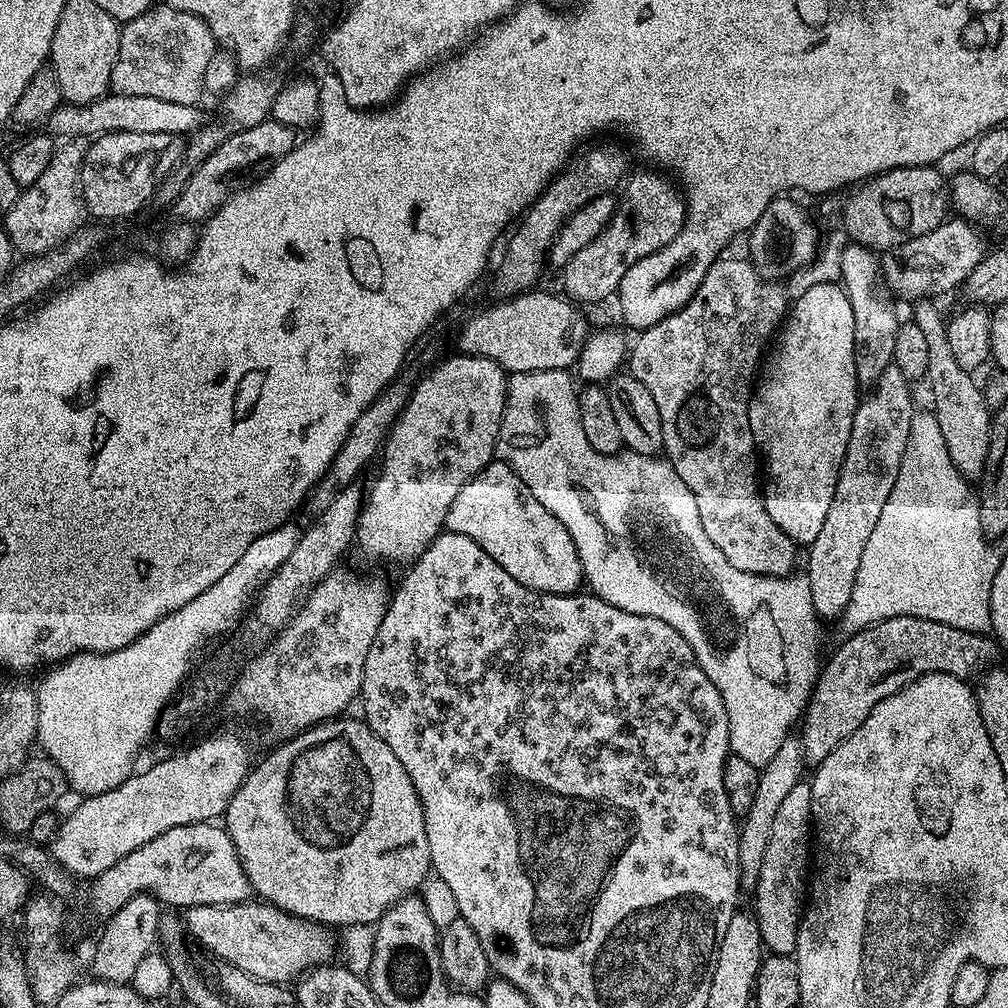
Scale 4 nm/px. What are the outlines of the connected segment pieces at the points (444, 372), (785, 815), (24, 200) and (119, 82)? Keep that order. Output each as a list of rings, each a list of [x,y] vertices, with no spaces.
[[[455,355],[445,364],[437,363],[416,381],[410,402],[384,441],[378,460],[380,469],[372,485],[366,488],[354,539],[355,547],[360,547],[372,560],[389,560],[392,564],[408,566],[419,559],[445,527],[450,506],[454,498],[458,498],[458,490],[462,490],[462,486],[474,479],[496,456],[496,439],[504,417],[504,403],[508,400],[508,376],[503,366],[490,358]]]
[[[801,782],[786,794],[774,817],[770,843],[756,879],[754,915],[763,947],[774,956],[792,956],[798,946],[800,918],[806,907],[806,881],[810,876],[810,845],[814,840],[812,785]]]
[[[56,154],[49,165],[42,172],[32,187],[23,189],[14,202],[12,209],[2,218],[2,227],[8,232],[10,242],[13,244],[17,253],[25,257],[43,256],[45,252],[52,251],[53,248],[60,247],[65,240],[81,227],[80,212],[82,216],[82,201],[80,198],[80,166],[82,160],[77,156],[61,156]]]
[[[167,2],[157,3],[146,14],[127,21],[120,30],[118,58],[112,71],[111,91],[118,96],[163,98],[165,102],[195,105],[199,96],[205,95],[203,78],[210,58],[218,49],[218,41],[212,37],[210,26],[189,12],[174,10]]]

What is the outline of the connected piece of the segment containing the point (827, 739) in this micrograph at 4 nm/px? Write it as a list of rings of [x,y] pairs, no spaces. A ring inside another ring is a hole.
[[[895,616],[883,620],[869,628],[863,628],[861,632],[851,633],[847,639],[829,660],[827,657],[826,663],[821,667],[798,728],[800,753],[804,755],[804,763],[808,766],[820,764],[827,756],[834,754],[834,750],[838,750],[838,746],[842,746],[842,742],[846,742],[846,738],[850,738],[850,734],[854,734],[854,730],[858,730],[862,722],[866,722],[870,710],[874,710],[874,706],[878,706],[882,698],[890,698],[890,694],[902,690],[919,676],[941,672],[967,681],[968,676],[975,672],[983,673],[989,666],[995,665],[996,656],[998,657],[998,645],[991,635],[963,632],[942,622],[930,622],[926,618],[913,616]]]

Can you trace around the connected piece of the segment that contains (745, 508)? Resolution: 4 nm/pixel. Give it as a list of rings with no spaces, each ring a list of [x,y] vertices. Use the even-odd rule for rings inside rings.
[[[721,258],[712,263],[702,286],[698,286],[694,298],[690,298],[690,302],[685,304],[679,312],[672,312],[654,326],[643,329],[637,335],[640,337],[637,338],[636,345],[633,348],[631,345],[630,348],[630,364],[632,360],[630,374],[634,378],[638,378],[642,382],[642,386],[646,386],[646,390],[650,390],[654,403],[658,405],[658,414],[662,418],[662,434],[664,435],[663,451],[666,453],[668,463],[678,474],[678,478],[682,478],[682,482],[686,482],[686,486],[690,486],[690,490],[694,494],[694,502],[698,502],[698,518],[702,518],[702,530],[706,530],[706,538],[710,538],[710,542],[714,542],[714,546],[718,546],[718,550],[722,550],[722,554],[726,554],[726,562],[730,562],[730,566],[734,566],[738,570],[746,570],[746,574],[790,576],[793,575],[795,569],[792,567],[796,564],[798,546],[786,534],[782,534],[782,530],[778,530],[778,526],[774,526],[774,518],[770,518],[770,514],[766,514],[762,484],[759,479],[756,481],[758,449],[756,439],[753,438],[750,430],[750,418],[748,417],[748,402],[752,399],[754,377],[761,367],[762,357],[765,355],[770,341],[777,335],[778,329],[783,325],[784,317],[788,315],[790,296],[784,293],[785,285],[783,283],[764,279],[763,276],[756,273],[756,265],[747,259],[744,259],[745,261],[728,259]]]

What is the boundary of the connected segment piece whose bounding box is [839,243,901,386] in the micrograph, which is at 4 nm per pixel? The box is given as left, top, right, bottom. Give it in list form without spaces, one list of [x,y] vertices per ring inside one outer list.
[[[849,243],[848,249],[840,256],[840,276],[842,287],[848,293],[850,306],[854,310],[854,370],[856,382],[861,386],[874,386],[878,378],[887,368],[893,367],[892,355],[894,354],[894,334],[898,334],[901,321],[896,320],[896,312],[892,309],[890,301],[884,297],[885,289],[882,287],[882,264],[876,261],[877,253],[870,248],[864,248],[861,244]]]

